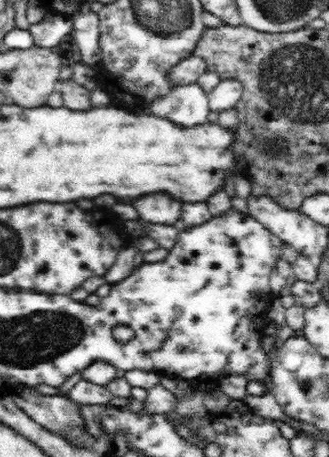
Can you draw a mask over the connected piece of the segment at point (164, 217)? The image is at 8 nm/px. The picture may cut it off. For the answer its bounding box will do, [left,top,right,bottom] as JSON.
[132,195,181,226]

